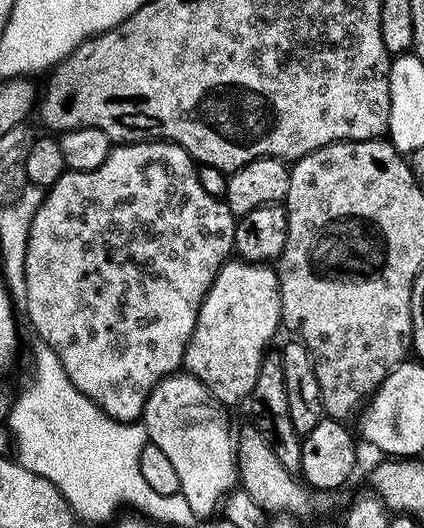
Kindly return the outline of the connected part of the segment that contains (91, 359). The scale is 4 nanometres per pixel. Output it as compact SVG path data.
M157 140L148 147L141 148L138 154L110 153L103 164L94 170L66 169L53 186L44 191L41 207L38 208L30 228L27 240L25 276L27 302L24 313L29 314L29 322L37 332L36 337L46 342L59 356L71 384L93 401L104 414L116 418L119 422L133 422L142 417L146 398L162 378L178 373L185 361L185 349L193 335L193 329L199 316L199 308L212 288L217 274L230 261L233 249L233 233L237 227L237 218L231 208L222 199L203 192L197 175L198 163L181 146L174 142Z

